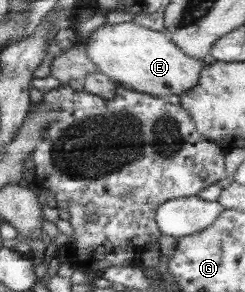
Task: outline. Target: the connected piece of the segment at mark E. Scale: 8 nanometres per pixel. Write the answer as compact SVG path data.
M121 23L118 25L104 24L97 31L90 33L89 37L80 40L87 47L87 56L100 68L100 72L107 74L111 79L129 85L137 91L150 93L160 98L177 99L183 92L194 88L200 80L205 63L197 58L185 54L165 32L147 29L137 23Z

